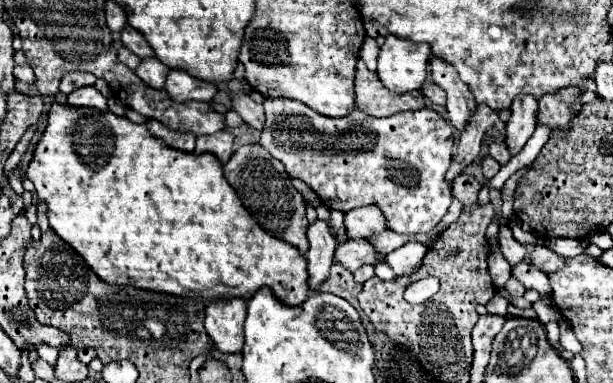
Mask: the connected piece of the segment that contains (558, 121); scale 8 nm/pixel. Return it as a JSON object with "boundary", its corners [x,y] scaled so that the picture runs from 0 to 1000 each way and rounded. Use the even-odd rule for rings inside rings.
{"boundary":[[[920,240],[920,251],[887,251],[881,261],[881,287],[878,287],[878,319],[891,324],[897,334],[927,334],[930,313],[936,308],[930,292],[930,272],[946,256],[946,240]]]}

